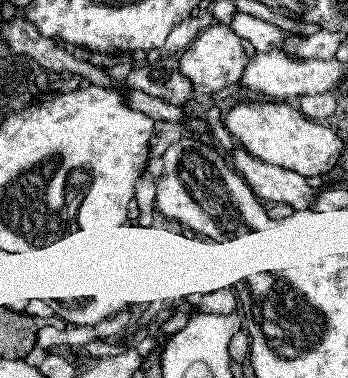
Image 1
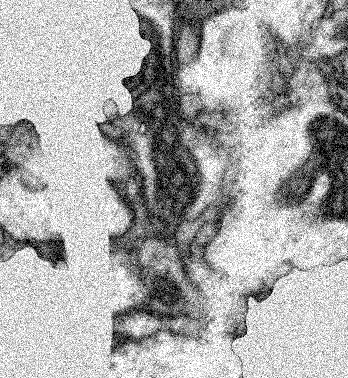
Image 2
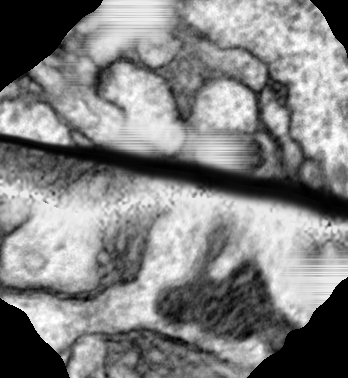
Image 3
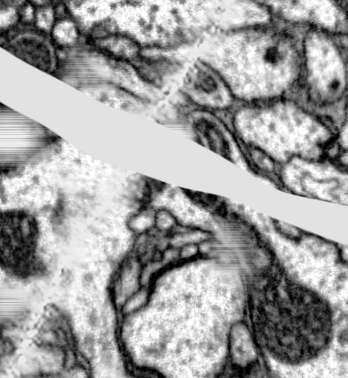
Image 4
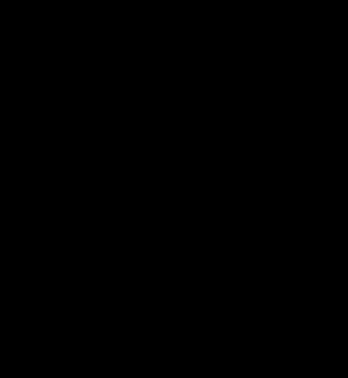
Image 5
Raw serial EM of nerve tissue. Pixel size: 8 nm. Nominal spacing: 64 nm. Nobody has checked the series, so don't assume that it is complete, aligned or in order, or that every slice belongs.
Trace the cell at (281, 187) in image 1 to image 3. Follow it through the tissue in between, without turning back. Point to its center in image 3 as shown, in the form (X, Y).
(80, 108)

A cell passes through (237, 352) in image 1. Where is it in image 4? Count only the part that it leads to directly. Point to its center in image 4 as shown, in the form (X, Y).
(244, 350)

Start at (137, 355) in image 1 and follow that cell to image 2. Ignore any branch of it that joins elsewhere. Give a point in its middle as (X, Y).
(330, 34)

